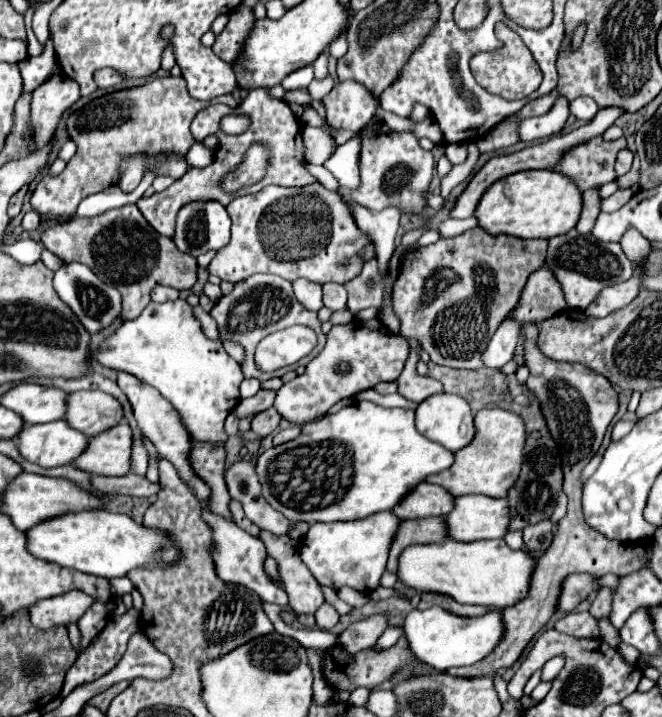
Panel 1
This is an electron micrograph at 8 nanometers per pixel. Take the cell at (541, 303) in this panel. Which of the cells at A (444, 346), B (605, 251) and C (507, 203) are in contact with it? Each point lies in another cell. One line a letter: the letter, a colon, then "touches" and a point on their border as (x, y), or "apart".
A: touches (524, 286)
B: touches (559, 283)
C: apart

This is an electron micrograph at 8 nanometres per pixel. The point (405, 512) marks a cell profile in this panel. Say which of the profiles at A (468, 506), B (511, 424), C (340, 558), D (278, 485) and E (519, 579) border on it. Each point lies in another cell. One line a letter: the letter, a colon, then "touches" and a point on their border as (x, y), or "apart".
A: touches (452, 508)
B: touches (443, 488)
C: touches (396, 515)
D: touches (407, 495)
E: apart

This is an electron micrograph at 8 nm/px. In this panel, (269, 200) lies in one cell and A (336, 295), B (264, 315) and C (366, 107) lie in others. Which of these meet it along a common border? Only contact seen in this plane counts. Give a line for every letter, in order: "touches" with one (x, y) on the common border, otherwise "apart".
A: touches (332, 281)
B: touches (264, 273)
C: apart

